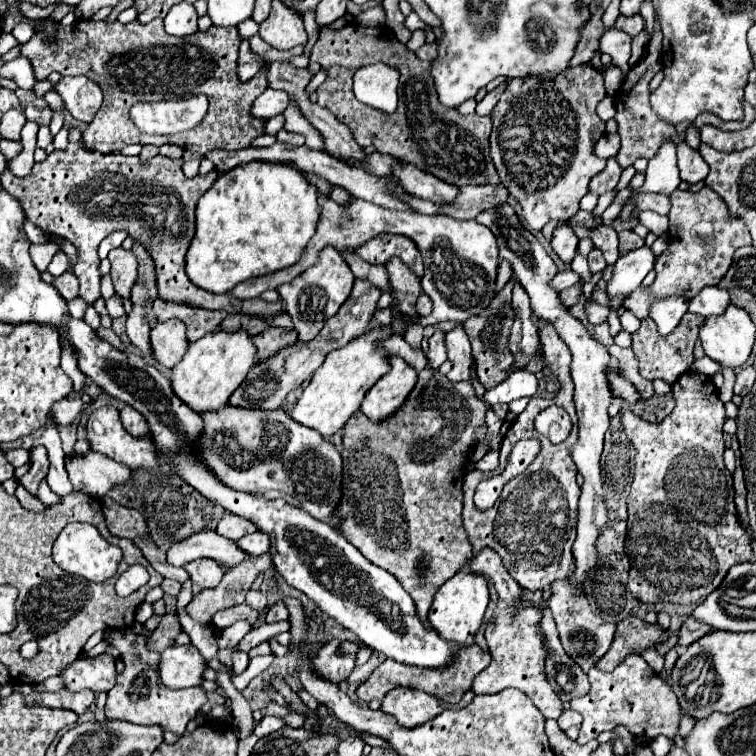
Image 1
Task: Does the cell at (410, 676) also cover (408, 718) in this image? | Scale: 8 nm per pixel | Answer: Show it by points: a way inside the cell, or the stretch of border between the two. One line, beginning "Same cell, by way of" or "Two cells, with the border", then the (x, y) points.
Two cells, with the border (382, 701), (391, 690), (405, 687), (436, 696), (439, 700), (451, 703), (454, 707)

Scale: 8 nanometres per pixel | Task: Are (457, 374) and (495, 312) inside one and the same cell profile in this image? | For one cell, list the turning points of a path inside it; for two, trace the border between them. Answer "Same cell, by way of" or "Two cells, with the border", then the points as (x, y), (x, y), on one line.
Two cells, with the border (462, 325), (464, 331), (466, 332), (466, 335), (469, 337), (469, 342), (471, 343), (472, 357), (474, 360), (474, 375)

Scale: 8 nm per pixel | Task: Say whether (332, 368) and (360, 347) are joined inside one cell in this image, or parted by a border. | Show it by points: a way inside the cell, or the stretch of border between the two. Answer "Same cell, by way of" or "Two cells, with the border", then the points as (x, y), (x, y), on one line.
Same cell, by way of (343, 359)

